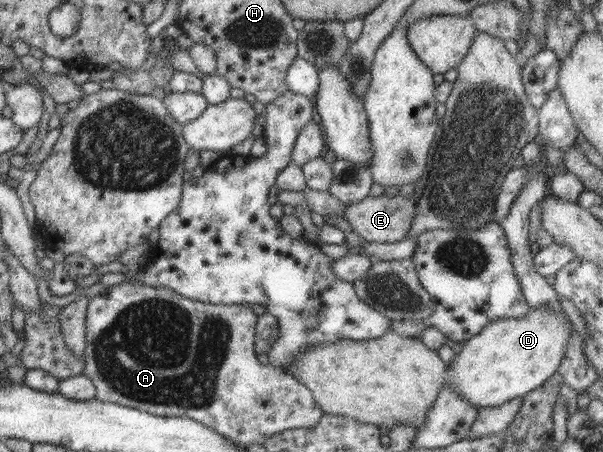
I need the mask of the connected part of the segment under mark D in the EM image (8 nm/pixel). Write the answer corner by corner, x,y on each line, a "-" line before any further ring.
529,309
520,319
498,319
485,325
474,337
467,339
451,364
445,369
443,385
452,388
458,398
468,401
472,408
497,407
514,397
523,397
537,389
557,371
559,361
563,358
566,340
571,332
566,315
553,309

